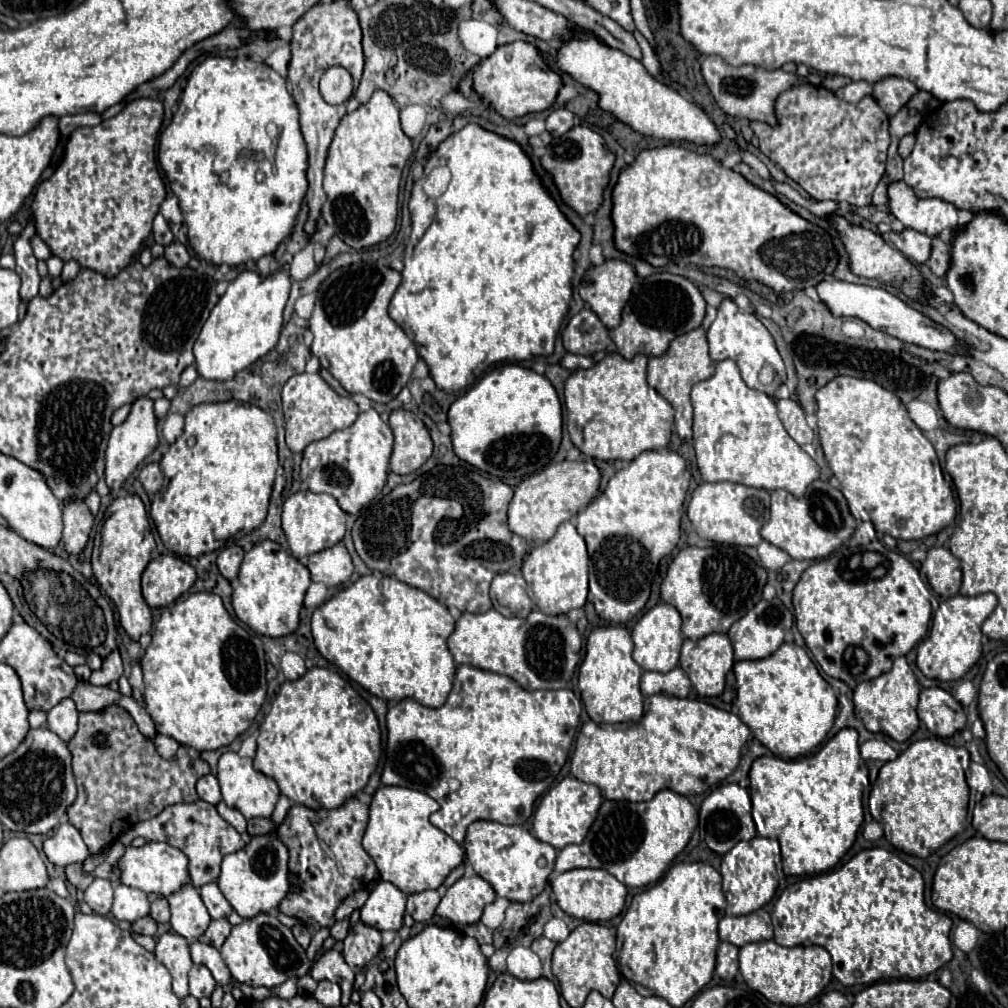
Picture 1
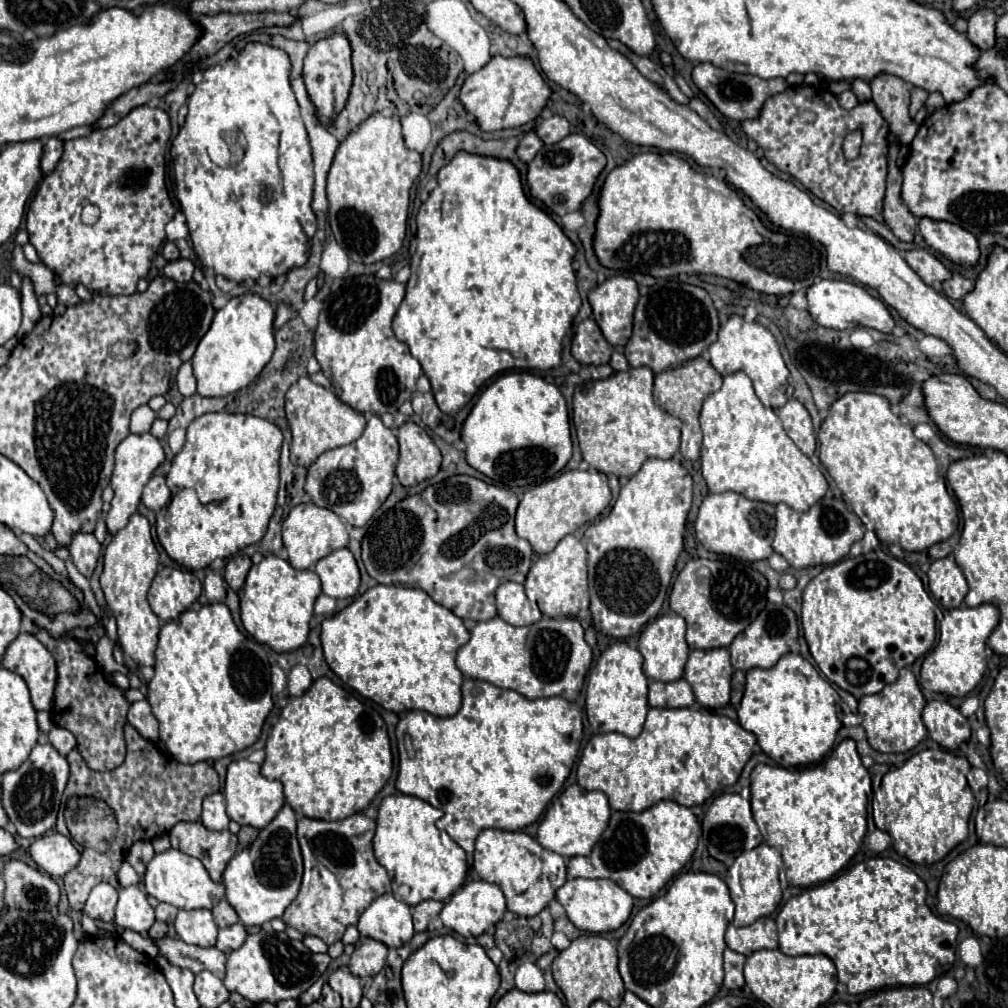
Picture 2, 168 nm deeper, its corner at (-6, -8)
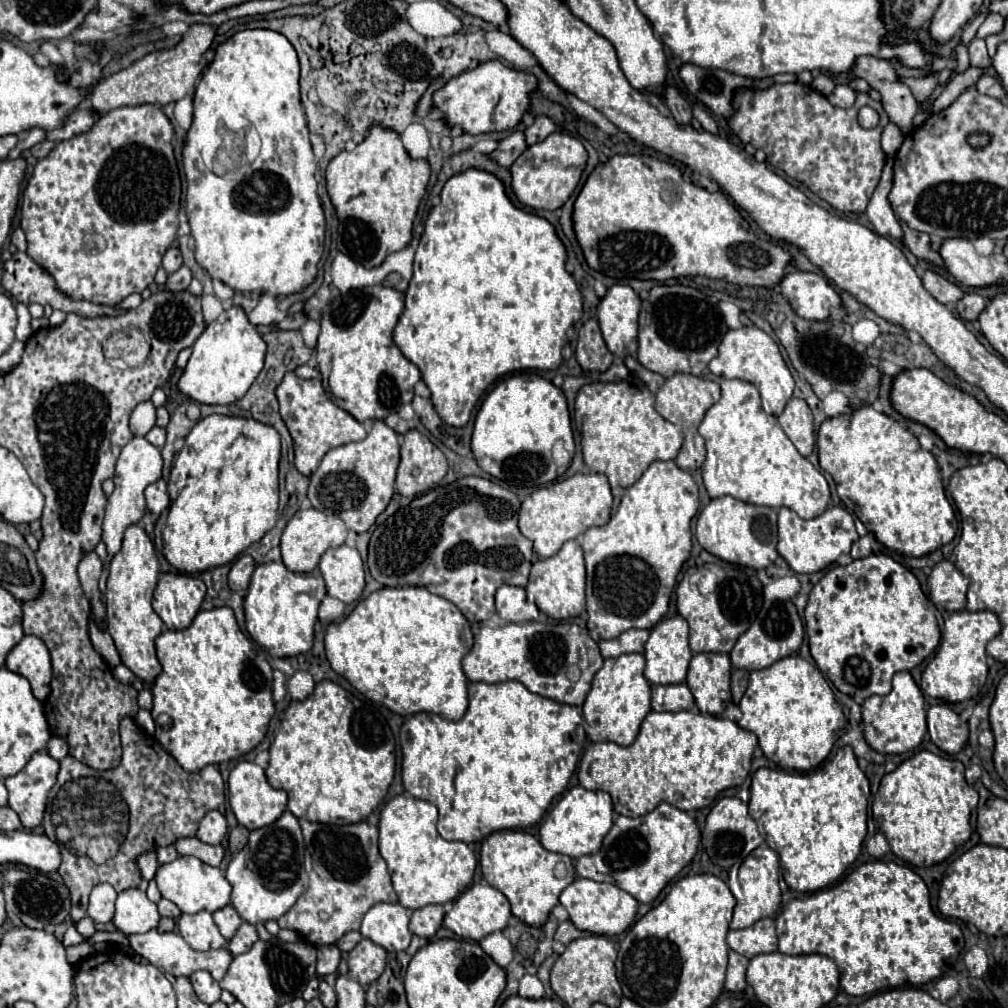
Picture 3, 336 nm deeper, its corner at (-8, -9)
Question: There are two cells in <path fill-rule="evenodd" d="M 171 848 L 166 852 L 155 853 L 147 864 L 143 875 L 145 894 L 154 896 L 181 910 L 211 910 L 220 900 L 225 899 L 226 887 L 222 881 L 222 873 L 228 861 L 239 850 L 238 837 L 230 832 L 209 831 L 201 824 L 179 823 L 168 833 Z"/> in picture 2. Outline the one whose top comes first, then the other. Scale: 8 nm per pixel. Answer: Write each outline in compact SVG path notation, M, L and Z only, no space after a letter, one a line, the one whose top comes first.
M201 821L176 824L168 836L172 848L198 858L216 882L222 881L225 866L239 850L238 837L230 829L209 831Z
M172 847L166 852L155 853L154 858L147 864L142 879L144 879L146 895L154 896L159 902L176 906L181 910L211 910L220 900L225 899L226 887L223 881L212 880L198 858Z

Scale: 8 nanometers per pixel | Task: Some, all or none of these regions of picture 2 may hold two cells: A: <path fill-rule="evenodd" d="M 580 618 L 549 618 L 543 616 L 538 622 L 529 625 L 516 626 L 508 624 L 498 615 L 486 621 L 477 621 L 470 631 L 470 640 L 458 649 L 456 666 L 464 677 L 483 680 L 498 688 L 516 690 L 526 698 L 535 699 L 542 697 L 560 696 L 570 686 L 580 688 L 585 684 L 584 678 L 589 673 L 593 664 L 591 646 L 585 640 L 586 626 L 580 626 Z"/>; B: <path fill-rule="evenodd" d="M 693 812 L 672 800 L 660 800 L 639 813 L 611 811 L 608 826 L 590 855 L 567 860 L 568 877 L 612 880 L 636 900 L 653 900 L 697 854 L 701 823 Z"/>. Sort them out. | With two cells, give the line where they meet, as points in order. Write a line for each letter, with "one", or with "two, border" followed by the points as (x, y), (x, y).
A: one
B: one

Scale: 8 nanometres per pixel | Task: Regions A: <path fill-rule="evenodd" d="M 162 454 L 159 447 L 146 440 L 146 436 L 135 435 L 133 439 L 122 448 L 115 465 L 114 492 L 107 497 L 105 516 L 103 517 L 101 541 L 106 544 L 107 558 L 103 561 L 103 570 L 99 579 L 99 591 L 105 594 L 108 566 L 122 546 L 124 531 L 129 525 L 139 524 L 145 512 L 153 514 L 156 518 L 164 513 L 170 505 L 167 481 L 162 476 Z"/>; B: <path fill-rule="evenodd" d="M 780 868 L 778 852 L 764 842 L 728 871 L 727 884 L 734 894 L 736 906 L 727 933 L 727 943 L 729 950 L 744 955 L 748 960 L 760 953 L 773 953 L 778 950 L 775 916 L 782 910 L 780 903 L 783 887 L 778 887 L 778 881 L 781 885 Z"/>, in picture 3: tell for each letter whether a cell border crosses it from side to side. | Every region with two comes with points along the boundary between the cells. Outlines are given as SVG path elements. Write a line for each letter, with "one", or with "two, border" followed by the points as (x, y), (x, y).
A: two, border (161, 478), (152, 482), (144, 490), (147, 509)
B: two, border (774, 918), (760, 918), (749, 926), (730, 930)

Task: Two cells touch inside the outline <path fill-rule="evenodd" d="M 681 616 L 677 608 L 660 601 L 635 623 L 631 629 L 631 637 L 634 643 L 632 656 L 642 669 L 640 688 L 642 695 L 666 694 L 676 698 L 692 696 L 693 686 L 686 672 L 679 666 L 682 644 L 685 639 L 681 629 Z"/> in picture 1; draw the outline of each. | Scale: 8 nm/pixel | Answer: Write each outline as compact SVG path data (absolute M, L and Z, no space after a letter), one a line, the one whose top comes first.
M660 601L635 623L631 629L631 637L634 643L632 656L642 671L670 672L679 666L682 644L685 639L681 629L681 616L677 608Z
M676 666L670 672L642 671L640 680L642 695L666 694L676 698L692 696L693 686L686 672Z

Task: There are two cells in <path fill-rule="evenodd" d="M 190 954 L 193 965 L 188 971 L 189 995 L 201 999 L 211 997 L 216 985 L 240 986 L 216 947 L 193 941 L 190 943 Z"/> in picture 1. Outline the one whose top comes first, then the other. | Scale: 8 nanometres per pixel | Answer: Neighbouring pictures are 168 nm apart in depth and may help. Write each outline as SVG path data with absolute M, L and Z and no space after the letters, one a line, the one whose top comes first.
M193 941L190 943L190 954L193 965L200 964L206 966L212 973L212 977L216 980L217 985L236 984L236 986L240 986L239 982L230 973L230 969L226 966L219 949L216 947L211 944Z
M200 964L192 965L192 969L188 971L188 979L189 995L199 999L204 998L204 996L211 997L217 985L210 970Z

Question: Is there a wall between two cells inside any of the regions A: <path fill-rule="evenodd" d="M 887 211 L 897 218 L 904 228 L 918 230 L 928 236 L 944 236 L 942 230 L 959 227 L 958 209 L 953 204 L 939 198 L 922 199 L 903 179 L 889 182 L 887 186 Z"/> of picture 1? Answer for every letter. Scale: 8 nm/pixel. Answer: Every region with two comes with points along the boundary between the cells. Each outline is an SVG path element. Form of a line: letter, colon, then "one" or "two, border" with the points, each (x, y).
A: one

